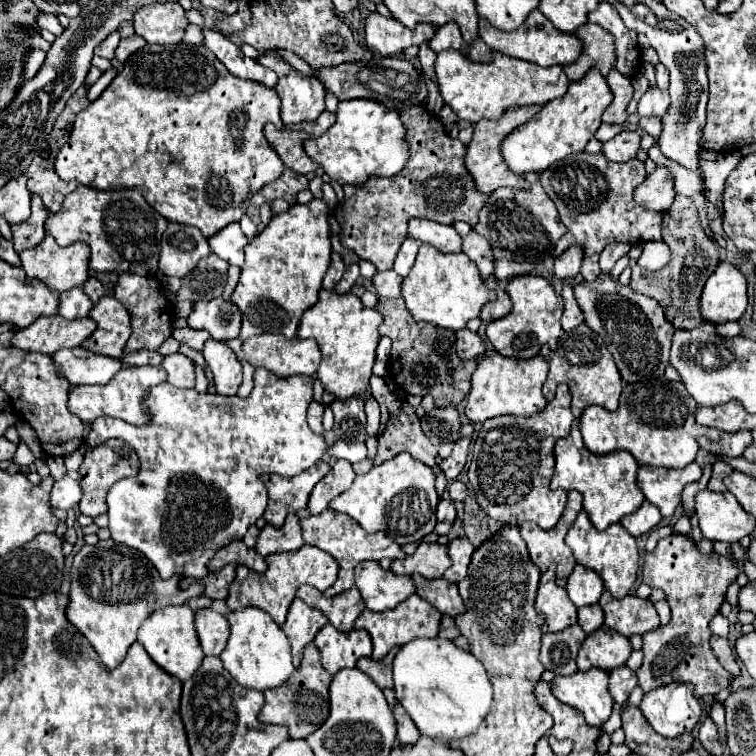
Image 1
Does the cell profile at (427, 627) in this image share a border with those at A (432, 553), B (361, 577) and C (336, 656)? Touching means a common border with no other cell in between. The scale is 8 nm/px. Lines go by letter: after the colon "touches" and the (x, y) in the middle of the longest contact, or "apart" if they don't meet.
A: apart
B: touches (390, 608)
C: touches (369, 637)

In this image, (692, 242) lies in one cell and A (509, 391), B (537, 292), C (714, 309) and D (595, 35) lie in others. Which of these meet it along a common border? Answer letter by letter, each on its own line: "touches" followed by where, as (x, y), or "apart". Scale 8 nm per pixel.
A: apart
B: apart
C: touches (702, 290)
D: apart

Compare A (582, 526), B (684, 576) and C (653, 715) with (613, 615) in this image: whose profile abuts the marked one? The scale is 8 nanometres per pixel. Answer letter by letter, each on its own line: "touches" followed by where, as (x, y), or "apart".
A: touches (615, 596)
B: touches (650, 631)
C: apart

